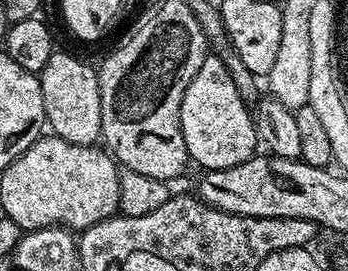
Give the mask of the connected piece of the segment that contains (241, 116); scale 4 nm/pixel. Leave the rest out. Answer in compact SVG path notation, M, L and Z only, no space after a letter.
M207 56L203 64L199 64L199 72L191 80L187 92L183 96L181 105L181 131L183 140L187 144L187 152L194 163L198 162L205 170L222 170L231 168L235 164L243 164L247 159L254 157L258 149L257 127L253 124L253 114L250 107L239 96L239 88L231 80L227 66L221 58Z

